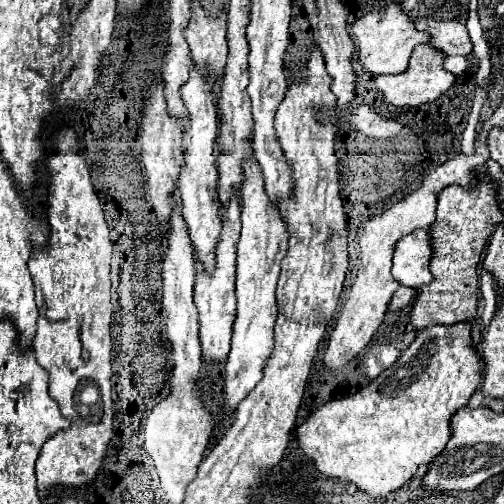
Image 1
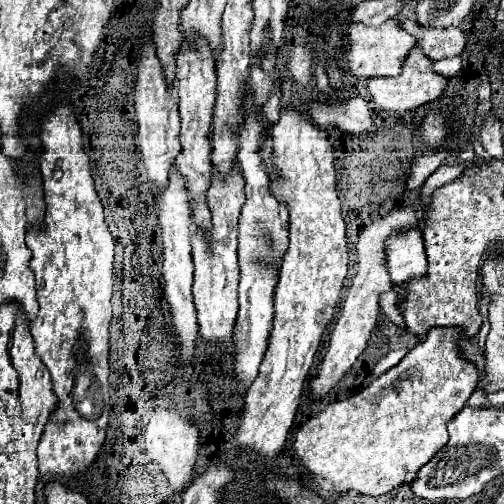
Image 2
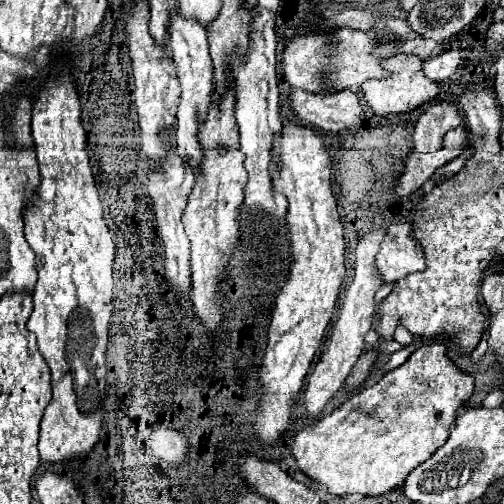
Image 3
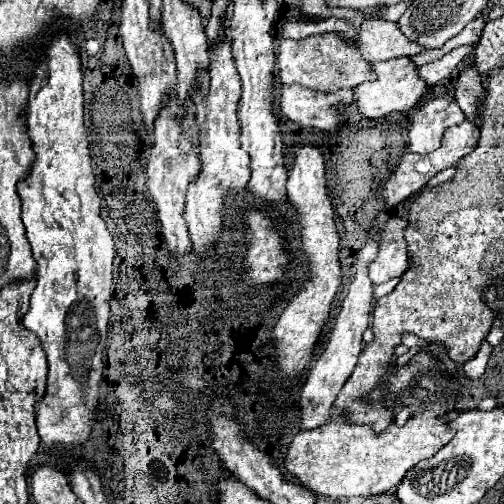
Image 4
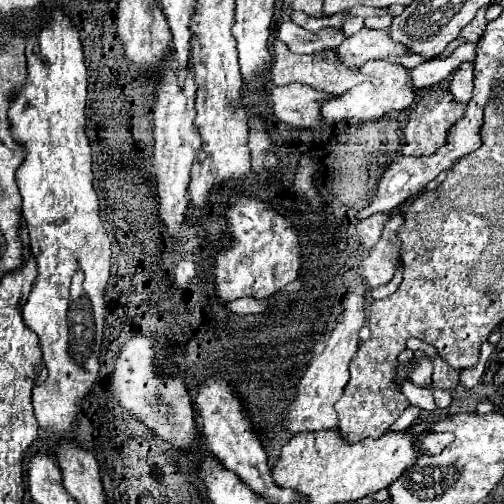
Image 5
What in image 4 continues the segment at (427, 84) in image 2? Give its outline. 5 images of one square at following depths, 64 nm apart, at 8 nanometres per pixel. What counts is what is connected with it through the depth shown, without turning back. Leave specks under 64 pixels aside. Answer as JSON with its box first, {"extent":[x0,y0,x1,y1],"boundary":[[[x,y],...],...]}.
{"extent":[354,58,426,118],"boundary":[[[392,58],[386,62],[374,62],[370,64],[372,72],[378,76],[374,82],[362,82],[358,86],[358,94],[354,94],[354,106],[356,112],[364,118],[382,118],[390,112],[404,112],[410,110],[426,92],[426,82],[418,76],[416,66],[410,62],[410,58]]]}

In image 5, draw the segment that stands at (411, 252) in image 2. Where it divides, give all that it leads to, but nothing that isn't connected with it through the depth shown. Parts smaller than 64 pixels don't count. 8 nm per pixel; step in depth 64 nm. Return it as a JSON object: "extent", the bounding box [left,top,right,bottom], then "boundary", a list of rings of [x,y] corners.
{"extent":[358,216,404,290],"boundary":[[[392,216],[384,228],[376,246],[370,248],[370,254],[360,260],[358,276],[366,280],[368,290],[374,290],[392,280],[394,270],[398,268],[400,258],[400,240],[396,236],[398,228],[404,224],[404,216]]]}

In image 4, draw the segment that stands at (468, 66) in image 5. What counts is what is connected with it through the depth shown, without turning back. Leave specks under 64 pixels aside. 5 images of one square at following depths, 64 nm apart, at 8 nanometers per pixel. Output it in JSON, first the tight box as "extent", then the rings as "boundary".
{"extent":[456,68,486,118],"boundary":[[[466,68],[464,72],[460,72],[456,80],[456,102],[466,114],[466,118],[474,118],[478,114],[476,102],[480,100],[480,96],[484,98],[484,94],[486,94],[486,88],[474,68]]]}

